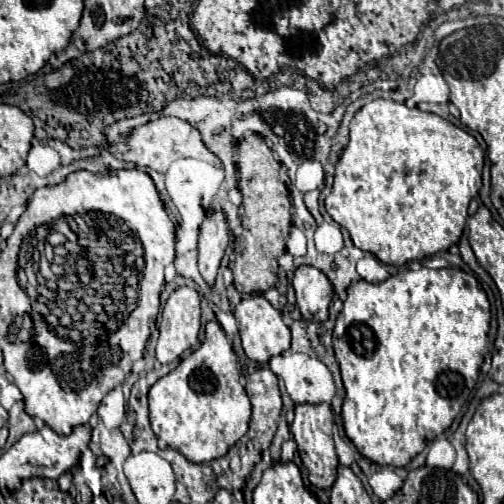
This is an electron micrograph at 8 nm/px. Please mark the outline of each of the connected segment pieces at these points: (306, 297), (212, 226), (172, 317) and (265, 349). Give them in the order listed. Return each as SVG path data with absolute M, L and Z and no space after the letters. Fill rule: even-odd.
M299 266L293 276L293 288L297 294L297 306L305 320L327 320L327 310L333 298L333 284L321 270L313 266Z
M219 212L205 216L199 234L199 272L209 286L215 284L215 276L227 242L229 230L225 216Z
M181 286L171 292L159 326L157 342L157 360L169 364L177 360L183 352L197 348L199 330L201 330L201 306L199 292L187 286Z
M255 294L249 298L243 298L235 308L233 308L235 320L239 324L239 334L241 334L241 342L243 342L243 350L247 354L249 360L259 362L259 364L267 364L269 358L289 350L291 344L291 330L289 326L283 322L281 314L267 302L265 296Z

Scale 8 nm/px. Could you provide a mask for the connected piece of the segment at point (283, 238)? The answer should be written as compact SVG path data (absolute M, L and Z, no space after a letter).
M259 134L243 136L237 146L237 168L241 172L237 188L243 196L243 234L235 240L235 260L231 266L233 286L241 294L267 292L277 282L277 258L285 252L291 226L291 198L287 186L279 180L279 162Z

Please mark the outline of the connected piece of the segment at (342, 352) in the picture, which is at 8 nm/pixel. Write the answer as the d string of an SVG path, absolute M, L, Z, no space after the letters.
M417 268L417 270L399 270L397 274L389 276L385 282L371 284L365 280L359 280L347 288L347 300L343 302L343 310L337 316L335 328L333 328L333 348L335 348L335 358L341 366L341 377L345 384L345 400L343 400L341 416L343 428L347 438L355 444L355 448L369 458L371 462L377 462L381 466L407 466L419 452L425 450L427 442L433 438L441 436L455 416L461 412L461 408L467 404L477 380L479 380L479 368L483 364L483 354L487 352L487 332L489 332L489 322L491 322L491 312L489 312L489 300L481 284L473 274L467 274L463 270L453 270L453 268Z

